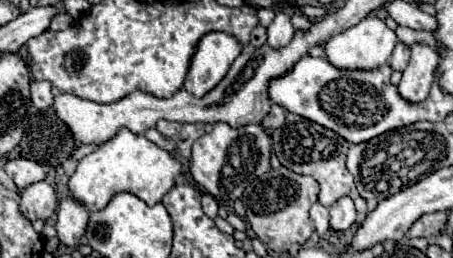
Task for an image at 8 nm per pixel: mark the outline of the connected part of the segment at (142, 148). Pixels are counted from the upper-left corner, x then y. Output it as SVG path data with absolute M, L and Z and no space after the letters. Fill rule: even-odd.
M121 129L115 137L101 143L93 153L81 159L77 171L69 179L69 191L91 213L105 207L105 203L109 203L117 191L129 191L143 199L147 205L155 205L175 187L175 177L181 173L183 165L169 151L161 149L143 135Z

